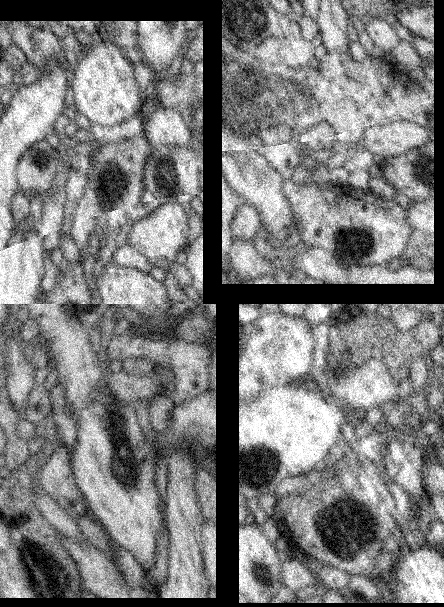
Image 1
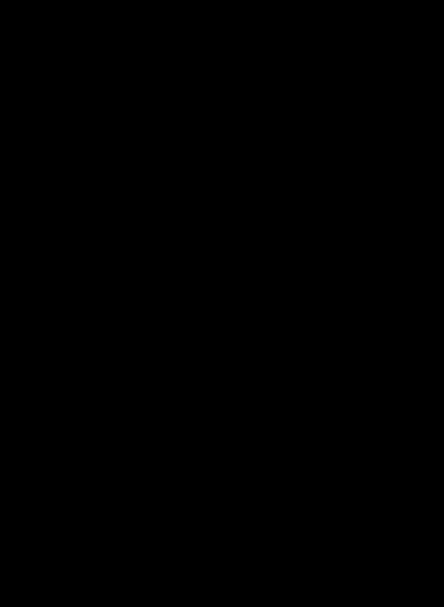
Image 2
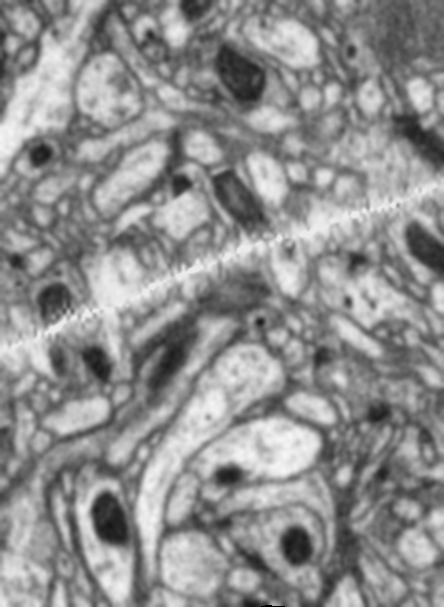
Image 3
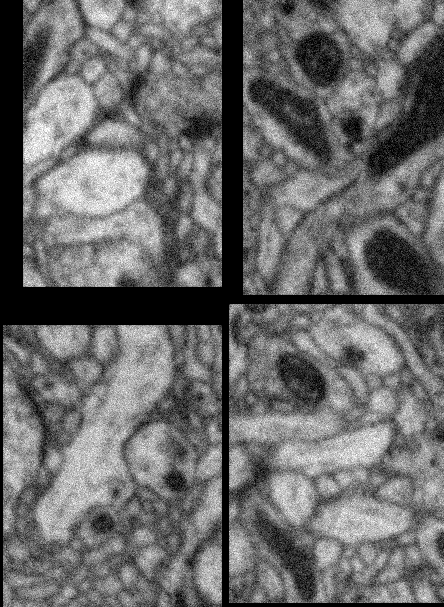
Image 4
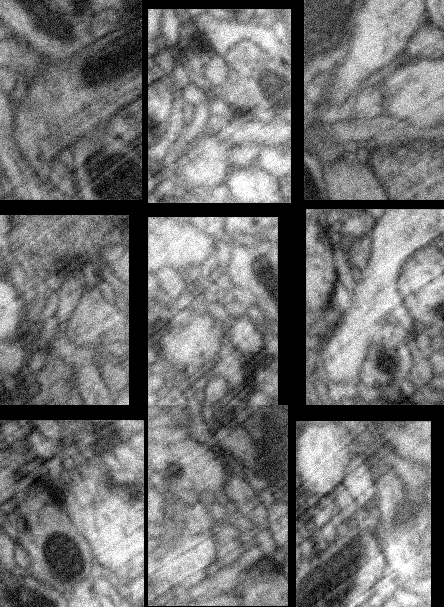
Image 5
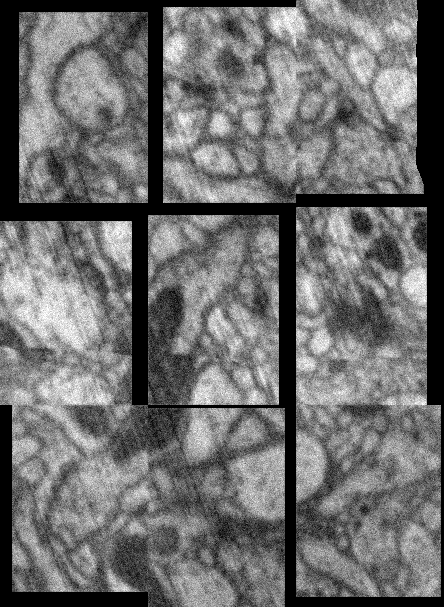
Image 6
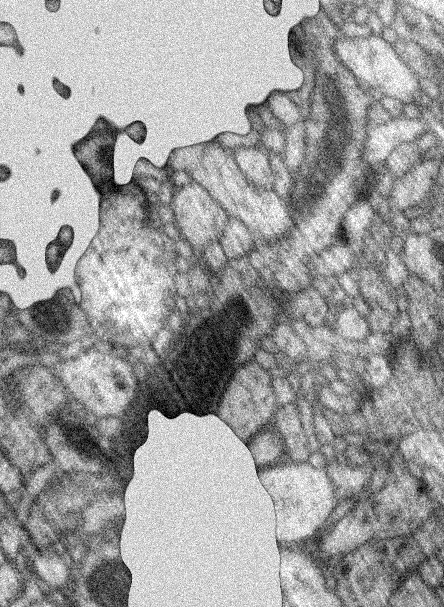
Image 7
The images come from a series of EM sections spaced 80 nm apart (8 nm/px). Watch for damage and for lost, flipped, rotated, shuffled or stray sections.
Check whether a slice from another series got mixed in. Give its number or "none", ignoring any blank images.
none

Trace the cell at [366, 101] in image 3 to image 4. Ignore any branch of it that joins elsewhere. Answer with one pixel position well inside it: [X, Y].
[410, 416]

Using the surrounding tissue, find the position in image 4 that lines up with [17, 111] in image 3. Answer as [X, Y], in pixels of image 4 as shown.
[68, 481]

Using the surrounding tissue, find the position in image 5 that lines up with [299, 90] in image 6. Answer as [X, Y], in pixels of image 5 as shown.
[222, 542]

